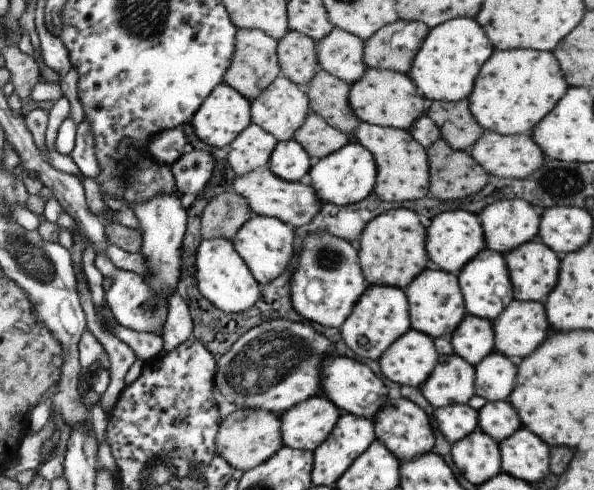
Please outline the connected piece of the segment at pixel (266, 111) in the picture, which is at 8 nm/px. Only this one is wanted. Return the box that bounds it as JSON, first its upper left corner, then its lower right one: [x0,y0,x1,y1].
[252,76,312,142]

